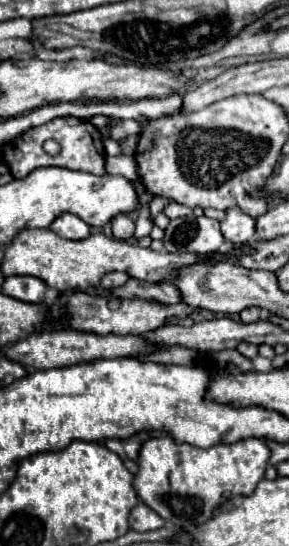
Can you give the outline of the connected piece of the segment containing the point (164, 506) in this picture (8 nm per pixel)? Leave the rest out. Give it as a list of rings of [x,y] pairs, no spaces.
[[[172,437],[150,439],[138,455],[138,475],[134,489],[138,497],[154,509],[162,519],[176,527],[206,523],[216,507],[224,503],[224,495],[252,495],[258,481],[266,473],[270,449],[262,439],[244,439],[232,445],[214,445],[200,449],[188,443],[174,443]]]

